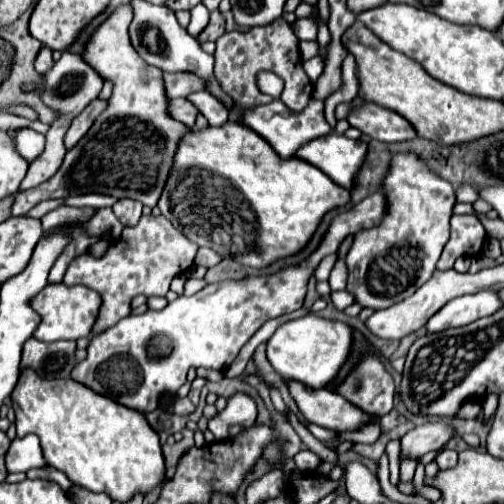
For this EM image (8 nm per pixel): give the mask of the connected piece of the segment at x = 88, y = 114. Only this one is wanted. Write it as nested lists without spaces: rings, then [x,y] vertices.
[[[95,99],[95,101],[91,101],[91,103],[81,111],[79,117],[73,119],[73,123],[71,123],[71,127],[69,127],[67,135],[65,135],[65,145],[67,145],[67,149],[71,149],[71,147],[77,145],[77,141],[89,131],[89,127],[95,123],[95,119],[97,119],[105,109],[107,109],[107,99]]]

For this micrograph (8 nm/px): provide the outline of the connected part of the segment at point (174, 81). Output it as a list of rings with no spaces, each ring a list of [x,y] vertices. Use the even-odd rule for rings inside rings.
[[[165,73],[165,89],[167,89],[167,97],[175,99],[175,97],[187,97],[195,91],[203,91],[207,87],[207,83],[203,83],[203,79],[199,79],[197,75],[191,73]]]

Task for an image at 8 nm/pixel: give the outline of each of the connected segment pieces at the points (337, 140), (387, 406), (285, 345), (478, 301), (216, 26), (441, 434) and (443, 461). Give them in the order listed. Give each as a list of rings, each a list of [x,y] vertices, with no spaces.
[[[331,133],[327,137],[309,141],[295,155],[319,167],[337,185],[349,189],[351,179],[355,179],[355,171],[359,171],[357,167],[367,155],[367,143]]]
[[[375,355],[365,357],[355,371],[337,387],[337,393],[373,415],[387,415],[393,409],[395,383]]]
[[[303,315],[281,325],[267,341],[267,359],[287,379],[307,383],[309,387],[327,387],[347,363],[353,347],[353,329],[341,321]]]
[[[479,291],[473,295],[463,295],[441,307],[425,325],[427,333],[437,333],[445,331],[451,327],[461,327],[469,325],[475,319],[493,315],[503,303],[499,301],[497,293],[493,291]]]
[[[213,11],[207,27],[197,35],[197,41],[199,41],[199,45],[203,45],[203,43],[207,43],[207,41],[217,41],[223,33],[225,33],[223,17],[221,17],[219,11]]]
[[[425,423],[411,429],[407,435],[401,437],[401,459],[419,459],[429,451],[441,449],[451,439],[451,429],[443,423]]]
[[[443,449],[443,453],[441,455],[437,455],[437,465],[441,467],[441,469],[449,469],[449,467],[455,467],[455,463],[457,463],[457,451],[451,451],[451,449]]]

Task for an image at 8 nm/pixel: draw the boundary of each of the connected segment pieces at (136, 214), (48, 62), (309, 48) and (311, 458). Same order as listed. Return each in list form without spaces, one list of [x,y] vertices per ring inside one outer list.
[[[119,199],[117,203],[115,203],[115,207],[113,207],[113,213],[117,215],[117,219],[127,227],[131,227],[131,225],[135,225],[135,223],[139,223],[139,219],[141,219],[141,209],[143,209],[143,205],[141,203],[135,203],[133,199]]]
[[[43,47],[43,49],[39,51],[39,55],[37,55],[35,69],[37,69],[39,73],[47,73],[47,71],[49,71],[53,65],[55,65],[55,63],[53,63],[53,57],[51,57],[51,49]]]
[[[300,41],[299,44],[301,58],[303,61],[310,59],[318,54],[319,44],[315,41]]]
[[[302,450],[294,456],[297,468],[302,472],[314,472],[322,460],[311,450]]]

